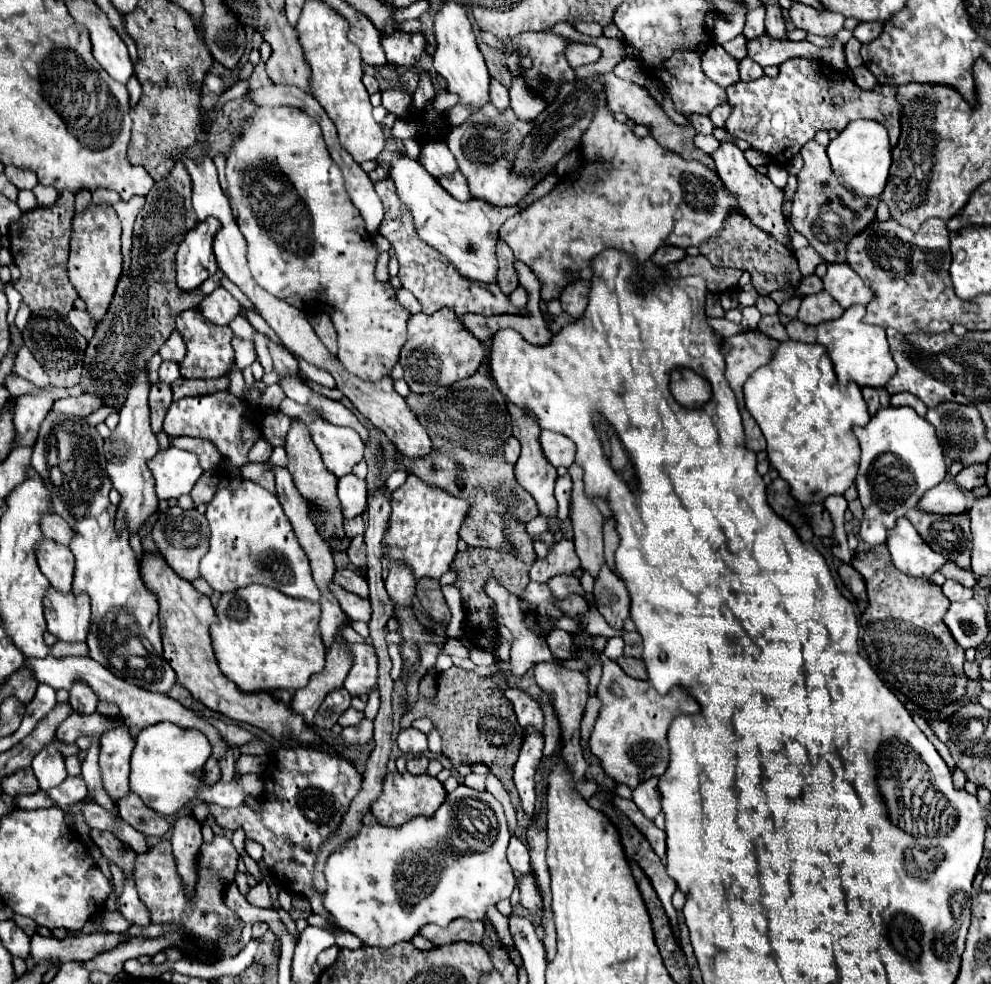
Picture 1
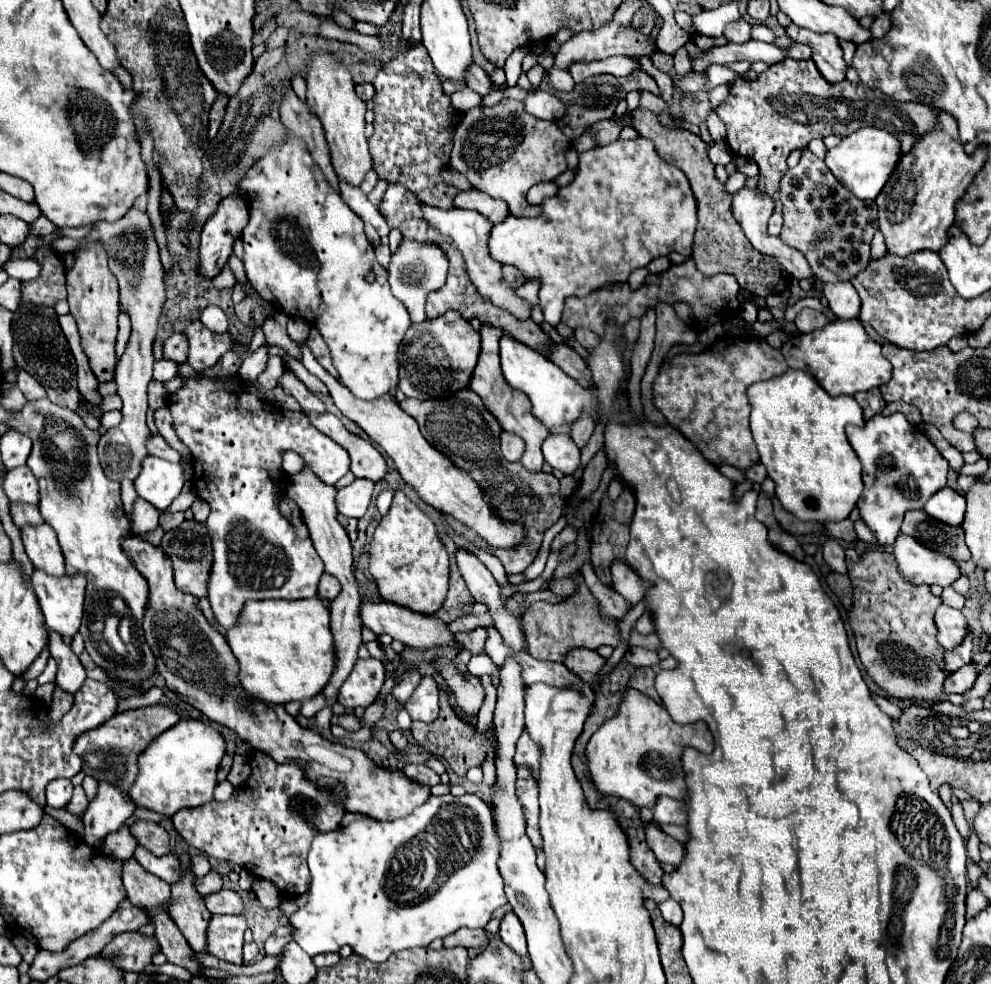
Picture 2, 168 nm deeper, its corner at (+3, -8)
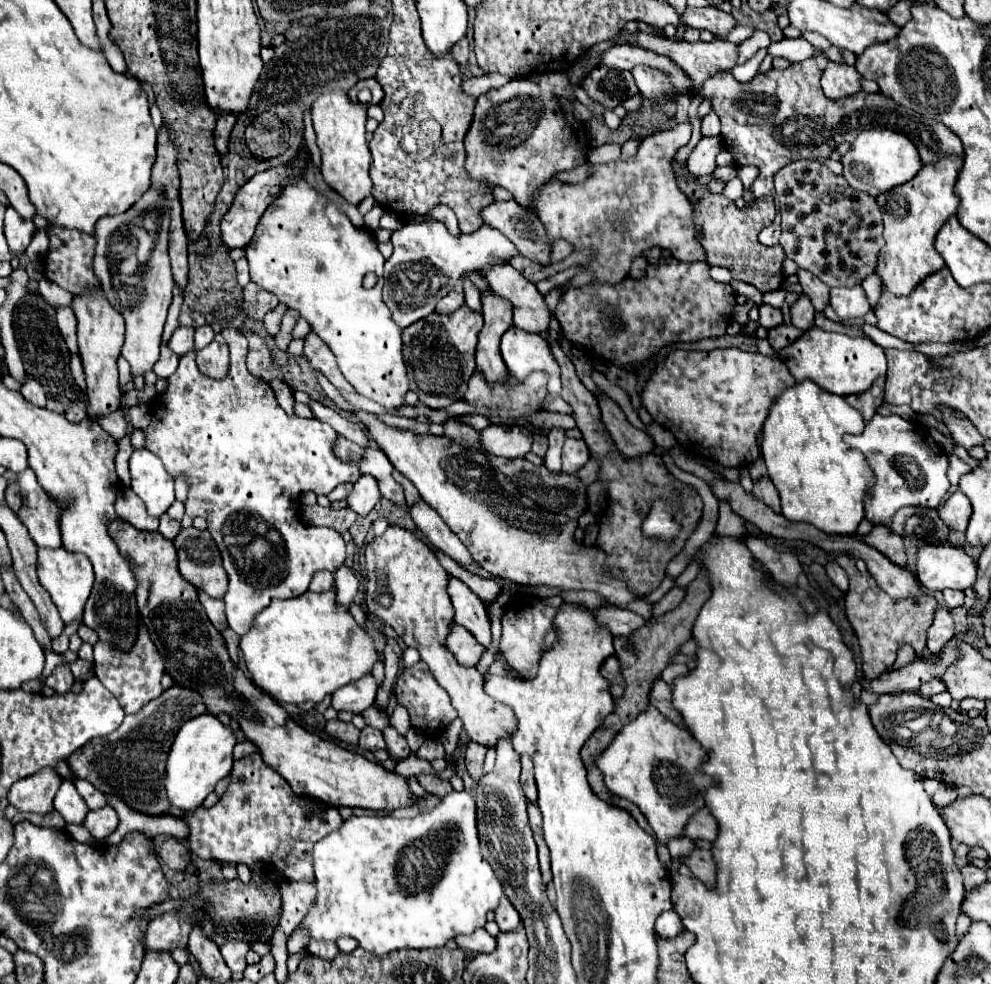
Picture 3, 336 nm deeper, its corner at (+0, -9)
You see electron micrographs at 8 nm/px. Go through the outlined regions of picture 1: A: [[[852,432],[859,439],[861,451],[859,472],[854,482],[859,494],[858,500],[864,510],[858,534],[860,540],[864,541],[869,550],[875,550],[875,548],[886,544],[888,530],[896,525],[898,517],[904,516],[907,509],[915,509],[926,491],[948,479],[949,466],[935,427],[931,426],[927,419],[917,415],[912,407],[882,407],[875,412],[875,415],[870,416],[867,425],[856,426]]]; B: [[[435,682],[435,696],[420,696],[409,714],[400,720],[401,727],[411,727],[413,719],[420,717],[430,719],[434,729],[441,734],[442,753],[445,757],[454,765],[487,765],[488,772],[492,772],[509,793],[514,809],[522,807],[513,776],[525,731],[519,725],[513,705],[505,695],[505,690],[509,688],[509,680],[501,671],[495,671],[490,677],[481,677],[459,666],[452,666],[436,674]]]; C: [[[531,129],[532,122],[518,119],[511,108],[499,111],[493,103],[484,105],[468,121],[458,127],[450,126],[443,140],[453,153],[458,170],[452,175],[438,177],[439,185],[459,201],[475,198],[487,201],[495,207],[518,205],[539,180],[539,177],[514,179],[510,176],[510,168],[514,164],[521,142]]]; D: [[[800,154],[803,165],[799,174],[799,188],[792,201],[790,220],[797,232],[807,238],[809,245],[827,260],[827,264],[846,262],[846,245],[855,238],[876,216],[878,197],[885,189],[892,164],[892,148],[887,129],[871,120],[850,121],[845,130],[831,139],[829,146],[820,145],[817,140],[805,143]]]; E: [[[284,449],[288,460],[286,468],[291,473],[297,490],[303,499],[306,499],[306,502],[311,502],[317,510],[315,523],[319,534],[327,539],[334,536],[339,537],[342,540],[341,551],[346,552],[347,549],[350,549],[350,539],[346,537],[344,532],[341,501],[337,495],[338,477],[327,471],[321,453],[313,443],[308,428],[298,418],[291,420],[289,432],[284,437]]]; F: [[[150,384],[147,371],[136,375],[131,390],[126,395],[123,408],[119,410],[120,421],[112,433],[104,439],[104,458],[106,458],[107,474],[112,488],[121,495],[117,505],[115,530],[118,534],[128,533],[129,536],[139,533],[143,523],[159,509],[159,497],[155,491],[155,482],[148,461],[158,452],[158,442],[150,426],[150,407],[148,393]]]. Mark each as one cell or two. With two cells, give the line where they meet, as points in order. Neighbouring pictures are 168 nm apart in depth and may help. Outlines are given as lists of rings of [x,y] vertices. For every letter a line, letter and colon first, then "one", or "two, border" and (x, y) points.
A: one
B: one
C: two, border (457, 170), (464, 177), (471, 197)
D: two, border (826, 146), (826, 155), (834, 176), (850, 192), (877, 198)
E: one
F: one

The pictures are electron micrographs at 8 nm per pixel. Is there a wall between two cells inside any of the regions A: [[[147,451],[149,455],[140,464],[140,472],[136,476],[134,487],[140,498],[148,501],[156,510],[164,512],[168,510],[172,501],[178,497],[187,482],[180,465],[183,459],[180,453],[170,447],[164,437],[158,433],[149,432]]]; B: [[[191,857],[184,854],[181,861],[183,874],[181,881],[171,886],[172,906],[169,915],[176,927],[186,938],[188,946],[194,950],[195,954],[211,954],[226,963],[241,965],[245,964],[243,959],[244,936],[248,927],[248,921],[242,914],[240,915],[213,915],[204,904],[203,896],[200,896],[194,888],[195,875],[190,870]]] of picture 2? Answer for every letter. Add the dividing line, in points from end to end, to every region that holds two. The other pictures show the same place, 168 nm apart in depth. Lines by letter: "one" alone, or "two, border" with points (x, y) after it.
A: two, border (149, 455), (152, 454), (170, 461), (179, 462)
B: two, border (211, 916), (206, 927), (206, 950), (208, 952)

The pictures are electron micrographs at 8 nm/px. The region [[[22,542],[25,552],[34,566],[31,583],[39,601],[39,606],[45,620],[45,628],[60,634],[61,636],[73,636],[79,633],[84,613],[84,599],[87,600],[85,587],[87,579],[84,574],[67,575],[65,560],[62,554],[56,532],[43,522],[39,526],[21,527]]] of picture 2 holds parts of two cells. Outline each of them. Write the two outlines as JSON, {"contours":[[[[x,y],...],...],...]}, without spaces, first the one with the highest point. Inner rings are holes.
{"contours":[[[[43,522],[39,526],[21,527],[25,552],[35,569],[59,577],[66,574],[65,560],[56,532]]],[[[34,568],[31,578],[45,620],[45,628],[57,632],[61,636],[73,636],[79,633],[82,618],[87,615],[87,613],[84,613],[84,599],[87,600],[85,594],[87,579],[84,574],[65,574],[55,577],[49,575],[46,571],[42,571],[42,569]]]]}

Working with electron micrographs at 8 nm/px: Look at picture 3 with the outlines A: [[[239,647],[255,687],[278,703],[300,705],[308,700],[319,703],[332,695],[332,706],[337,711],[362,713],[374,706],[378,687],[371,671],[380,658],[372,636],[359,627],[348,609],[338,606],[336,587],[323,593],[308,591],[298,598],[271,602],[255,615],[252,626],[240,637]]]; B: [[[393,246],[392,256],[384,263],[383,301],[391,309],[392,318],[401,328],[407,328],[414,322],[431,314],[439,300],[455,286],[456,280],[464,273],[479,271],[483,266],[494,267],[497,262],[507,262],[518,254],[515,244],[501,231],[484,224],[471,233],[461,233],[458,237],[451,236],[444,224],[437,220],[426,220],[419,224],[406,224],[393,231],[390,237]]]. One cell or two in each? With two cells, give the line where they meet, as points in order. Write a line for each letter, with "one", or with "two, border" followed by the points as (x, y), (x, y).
A: two, border (370, 673), (366, 673), (342, 685), (331, 694)
B: one

